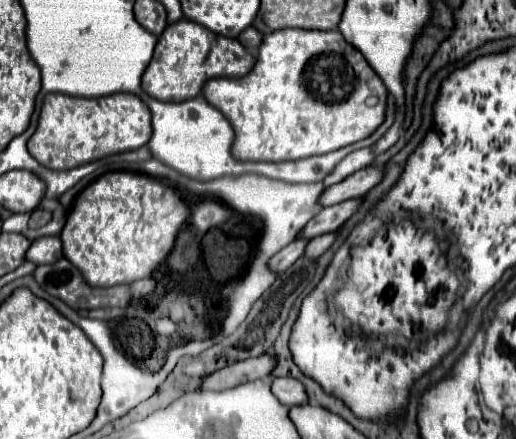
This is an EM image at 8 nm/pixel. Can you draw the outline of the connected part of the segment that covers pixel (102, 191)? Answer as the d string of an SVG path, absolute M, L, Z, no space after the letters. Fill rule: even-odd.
M114 171L101 175L88 185L74 201L68 221L60 233L64 255L76 265L84 279L94 287L112 287L150 277L174 247L174 239L188 219L188 207L176 190L166 183L142 173Z

